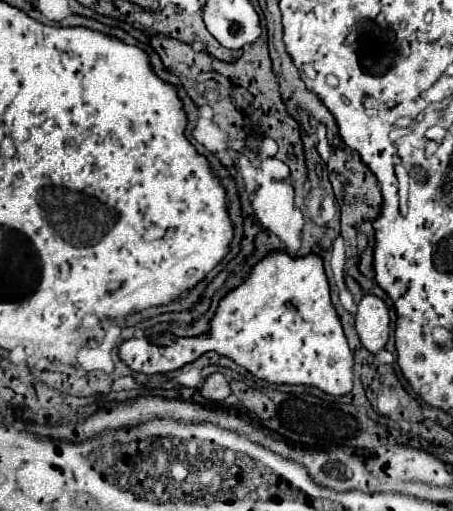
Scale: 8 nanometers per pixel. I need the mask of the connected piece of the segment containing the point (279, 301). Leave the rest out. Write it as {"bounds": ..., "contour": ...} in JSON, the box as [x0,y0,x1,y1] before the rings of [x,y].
{"bounds":[118,250,354,396],"contour":[[[286,250],[266,254],[252,266],[240,286],[220,300],[206,334],[180,338],[172,346],[158,346],[142,336],[124,340],[118,348],[120,360],[142,374],[180,370],[206,352],[228,356],[256,378],[272,384],[308,384],[332,396],[352,390],[354,356],[332,306],[330,282],[318,254],[300,258],[292,258]]]}

